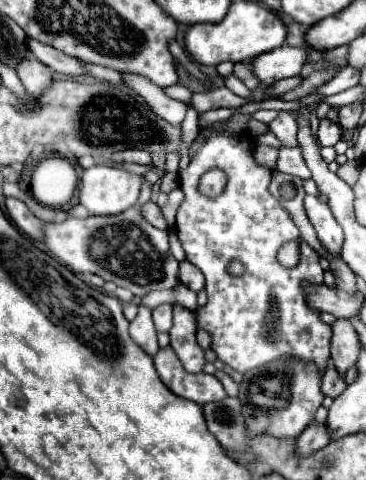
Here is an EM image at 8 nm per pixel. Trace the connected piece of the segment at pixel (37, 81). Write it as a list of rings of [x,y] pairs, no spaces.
[[[22,59],[18,63],[18,77],[30,95],[38,95],[50,85],[52,71],[36,59]]]

